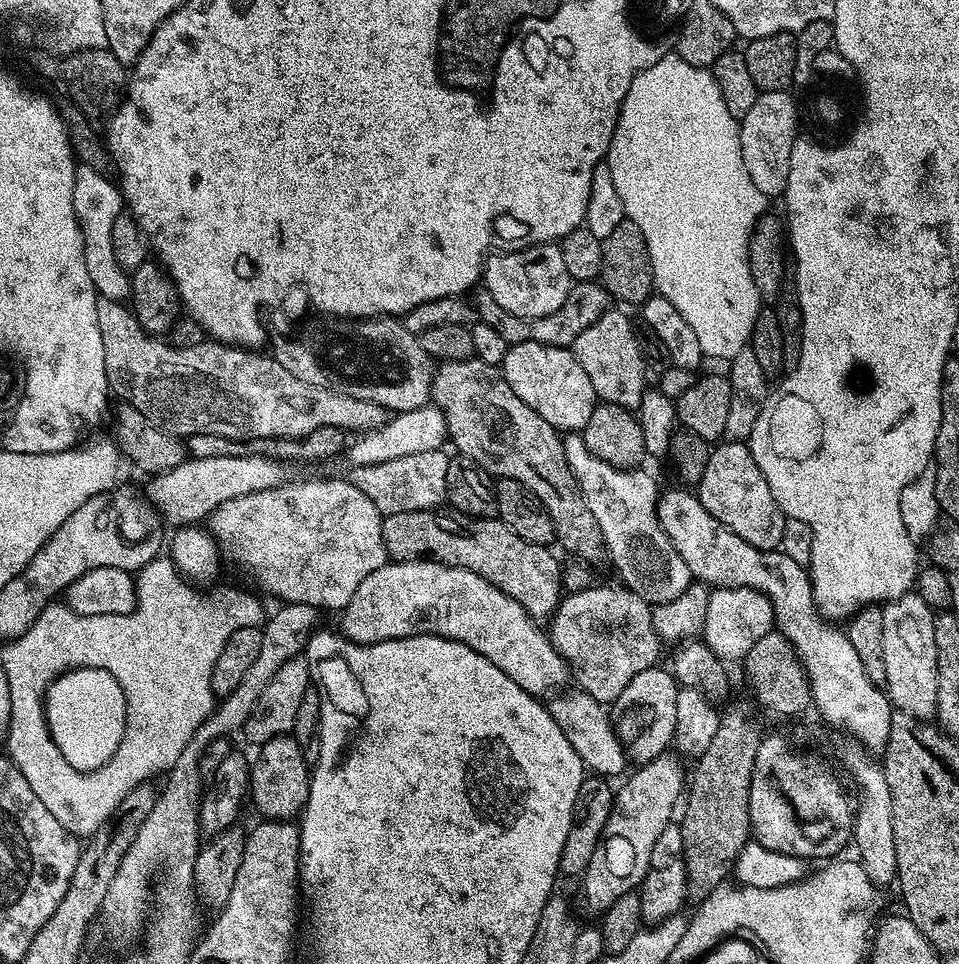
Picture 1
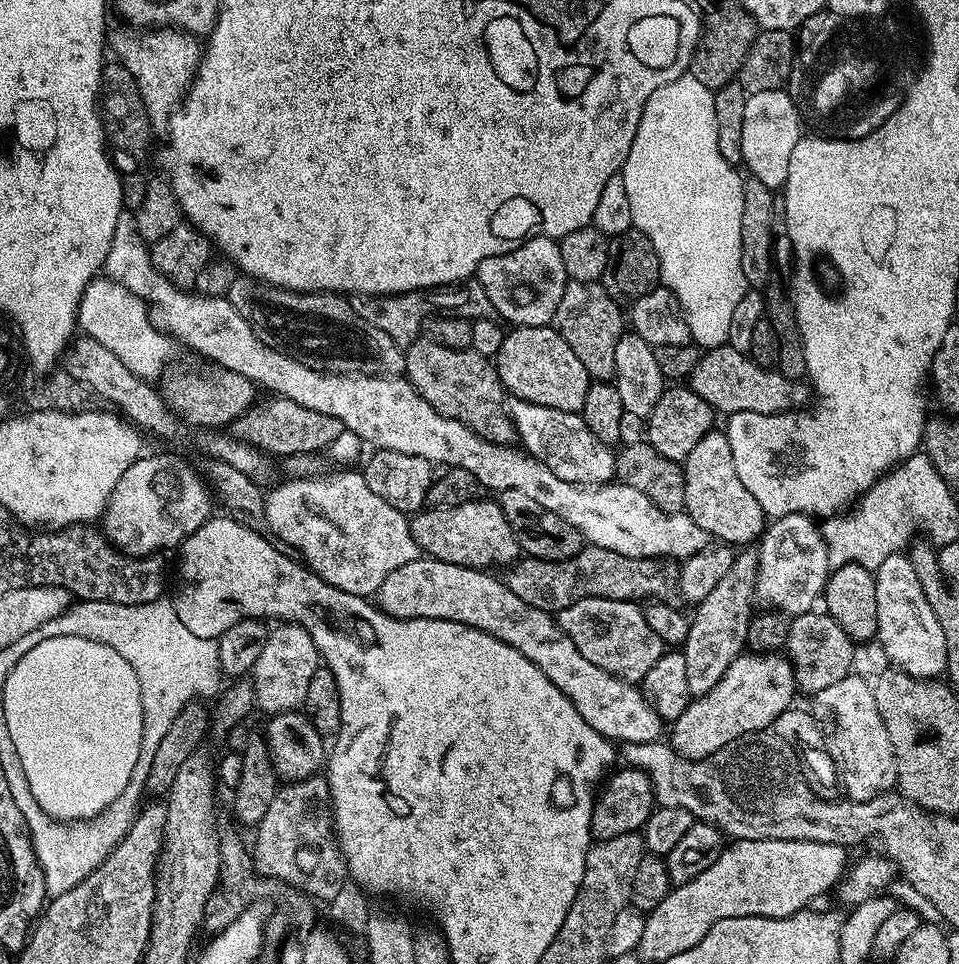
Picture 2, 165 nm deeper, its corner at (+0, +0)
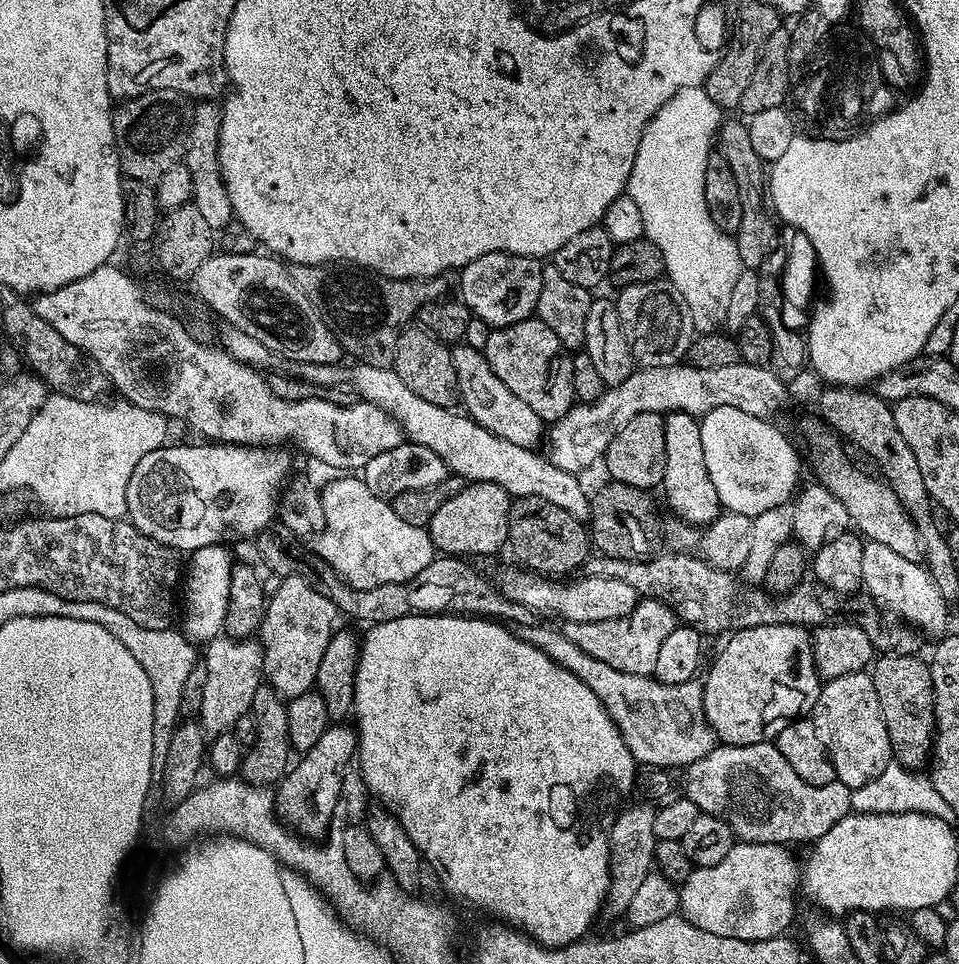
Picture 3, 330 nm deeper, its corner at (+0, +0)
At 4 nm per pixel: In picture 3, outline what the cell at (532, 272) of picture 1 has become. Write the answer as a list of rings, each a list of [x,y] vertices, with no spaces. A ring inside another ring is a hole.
[[[509,252],[482,254],[482,258],[474,258],[474,262],[459,269],[458,296],[481,325],[488,324],[489,329],[505,328],[533,319],[538,306],[538,294],[542,290],[543,273],[544,264],[534,256],[515,256]]]

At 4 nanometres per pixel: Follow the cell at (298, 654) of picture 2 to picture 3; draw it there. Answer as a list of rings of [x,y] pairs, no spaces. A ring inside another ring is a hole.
[[[285,576],[277,584],[280,585],[273,592],[271,589],[264,605],[258,643],[264,649],[264,680],[285,701],[290,701],[298,694],[313,691],[322,654],[326,654],[326,646],[337,627],[338,613],[334,602],[306,578]]]

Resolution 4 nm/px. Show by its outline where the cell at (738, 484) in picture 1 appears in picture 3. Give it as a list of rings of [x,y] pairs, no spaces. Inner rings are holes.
[[[669,412],[664,416],[666,434],[666,474],[662,492],[668,495],[668,504],[685,524],[707,526],[722,514],[718,490],[710,482],[706,462],[702,458],[702,436],[699,419],[685,412]]]

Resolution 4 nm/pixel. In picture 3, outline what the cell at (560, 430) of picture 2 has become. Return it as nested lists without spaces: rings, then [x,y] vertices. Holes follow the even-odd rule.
[[[461,342],[451,349],[451,354],[456,375],[456,391],[459,403],[464,403],[463,411],[468,411],[467,415],[471,420],[490,430],[490,434],[506,438],[506,442],[514,442],[514,446],[535,449],[536,443],[545,439],[546,421],[534,414],[534,410],[530,410],[530,406],[526,406],[526,402],[522,402],[522,398],[518,398],[518,394],[509,390],[506,382],[502,382],[502,378],[498,378],[498,374],[490,370],[490,362],[486,362],[479,347]]]

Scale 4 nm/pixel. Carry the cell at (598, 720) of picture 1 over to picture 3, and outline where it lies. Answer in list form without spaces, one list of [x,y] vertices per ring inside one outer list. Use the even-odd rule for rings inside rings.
[[[772,742],[750,746],[720,744],[706,758],[688,765],[683,776],[682,792],[687,800],[694,802],[701,814],[726,822],[733,837],[745,844],[792,846],[806,840],[815,842],[853,811],[853,789],[837,779],[826,786],[804,782]]]

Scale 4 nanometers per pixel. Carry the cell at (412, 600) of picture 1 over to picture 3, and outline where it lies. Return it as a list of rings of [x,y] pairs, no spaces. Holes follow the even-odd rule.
[[[540,622],[537,628],[519,629],[518,635],[558,662],[558,666],[570,670],[574,678],[580,678],[594,692],[606,714],[610,714],[614,726],[618,726],[637,765],[684,770],[698,762],[698,758],[706,758],[706,754],[717,747],[716,733],[708,725],[704,713],[704,685],[699,679],[663,684],[652,676],[614,670],[614,666],[606,666],[606,662],[598,662],[598,658],[590,658],[586,650],[574,646],[559,627],[547,628],[544,624],[547,623]]]

